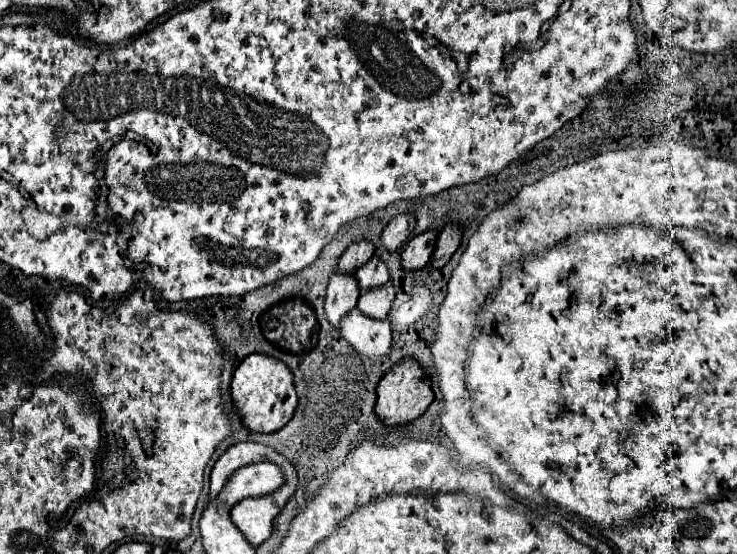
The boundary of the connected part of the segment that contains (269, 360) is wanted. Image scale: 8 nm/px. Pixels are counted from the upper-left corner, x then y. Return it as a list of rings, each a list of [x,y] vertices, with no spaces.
[[[250,354],[234,372],[232,378],[232,398],[242,414],[246,428],[254,432],[276,432],[286,422],[290,422],[296,406],[298,396],[294,390],[294,376],[290,368],[266,354]]]

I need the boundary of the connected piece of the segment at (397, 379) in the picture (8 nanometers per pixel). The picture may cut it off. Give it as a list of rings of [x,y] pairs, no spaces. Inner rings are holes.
[[[404,358],[396,366],[392,366],[384,378],[378,384],[378,400],[376,400],[376,414],[386,422],[386,424],[406,424],[412,422],[414,418],[422,416],[430,402],[434,400],[432,392],[432,382],[430,376],[422,370],[422,366],[414,358]]]

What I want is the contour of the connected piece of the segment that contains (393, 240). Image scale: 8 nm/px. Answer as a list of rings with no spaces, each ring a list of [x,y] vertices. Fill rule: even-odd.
[[[412,212],[394,216],[394,218],[388,222],[388,226],[384,228],[384,232],[382,232],[382,244],[384,244],[390,252],[400,250],[402,244],[410,238],[414,226],[416,226],[416,216],[414,216]]]

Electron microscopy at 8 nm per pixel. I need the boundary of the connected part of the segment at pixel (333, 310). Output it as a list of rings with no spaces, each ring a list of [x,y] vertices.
[[[334,272],[330,276],[330,284],[328,284],[328,296],[326,296],[326,318],[332,326],[340,326],[340,318],[344,314],[348,314],[360,296],[360,288],[358,288],[358,280],[354,274],[340,274]]]

